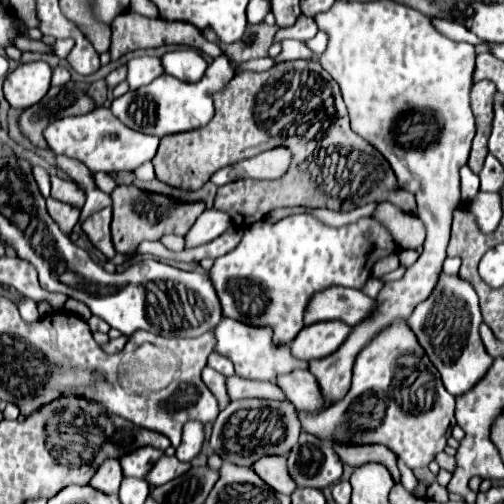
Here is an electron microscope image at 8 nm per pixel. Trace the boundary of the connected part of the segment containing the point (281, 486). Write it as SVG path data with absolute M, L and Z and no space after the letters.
M264 456L264 460L256 460L252 470L276 492L292 494L292 490L296 488L296 482L288 476L286 456Z

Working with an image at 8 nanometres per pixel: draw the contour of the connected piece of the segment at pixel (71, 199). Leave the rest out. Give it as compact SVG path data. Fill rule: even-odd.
M52 176L50 178L50 184L52 184L52 190L50 190L50 196L60 200L60 202L66 202L70 206L76 206L76 208L82 208L85 203L85 194L82 194L80 188L76 188L74 182L70 180L62 180L58 176Z

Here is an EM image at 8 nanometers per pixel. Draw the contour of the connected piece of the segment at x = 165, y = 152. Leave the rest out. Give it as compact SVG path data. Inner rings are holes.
M280 62L262 74L242 72L232 78L228 88L214 96L214 106L216 114L208 126L164 136L152 164L160 182L174 188L198 190L216 170L232 162L252 158L278 146L288 148L292 152L292 164L282 178L246 178L218 188L214 206L230 214L236 228L248 228L270 210L282 206L348 212L370 202L390 202L402 212L416 216L414 196L398 188L386 158L352 132L340 88L318 62Z

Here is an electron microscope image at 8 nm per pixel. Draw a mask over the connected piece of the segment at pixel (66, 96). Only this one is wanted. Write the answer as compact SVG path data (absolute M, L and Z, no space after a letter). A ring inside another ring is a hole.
M70 80L68 84L52 86L40 104L26 108L18 118L18 126L20 132L32 142L32 146L48 148L44 140L44 128L50 122L64 116L88 114L92 110L96 110L94 100L76 82Z

